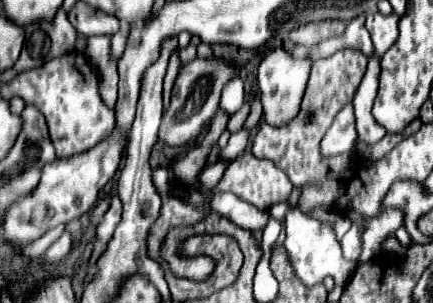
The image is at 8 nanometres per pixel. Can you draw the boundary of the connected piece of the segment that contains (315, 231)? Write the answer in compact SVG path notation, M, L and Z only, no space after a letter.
M293 208L285 216L285 228L287 228L287 236L285 236L283 246L287 250L287 256L295 274L305 286L312 287L322 282L327 275L333 276L335 284L339 286L345 286L347 280L351 280L351 276L355 274L355 264L343 260L339 242L331 226L323 226L317 220L305 216L301 210Z

